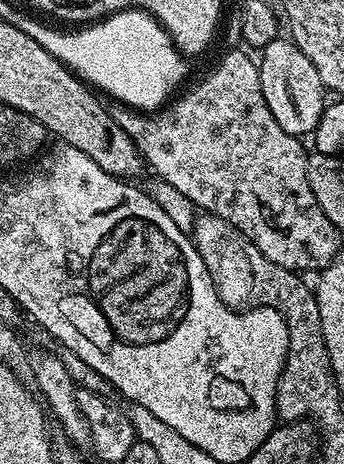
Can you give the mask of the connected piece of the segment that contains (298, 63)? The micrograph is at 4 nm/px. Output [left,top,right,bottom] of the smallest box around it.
[257,39,325,139]

